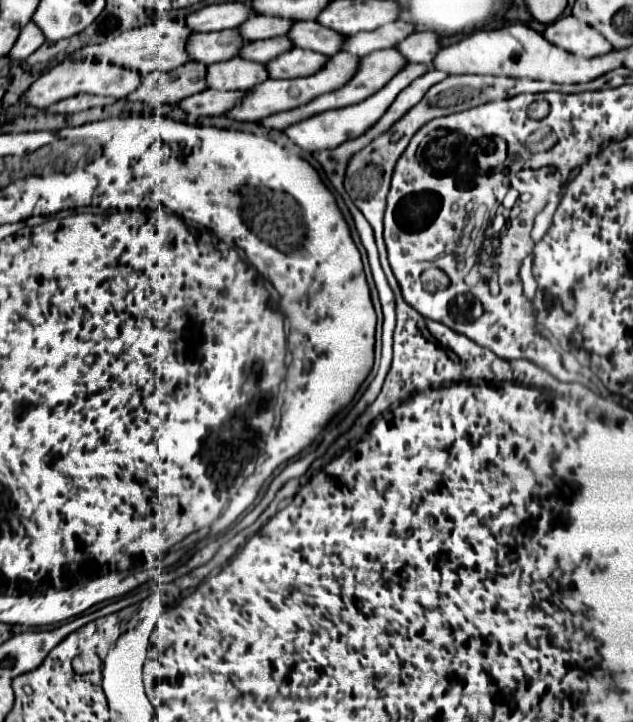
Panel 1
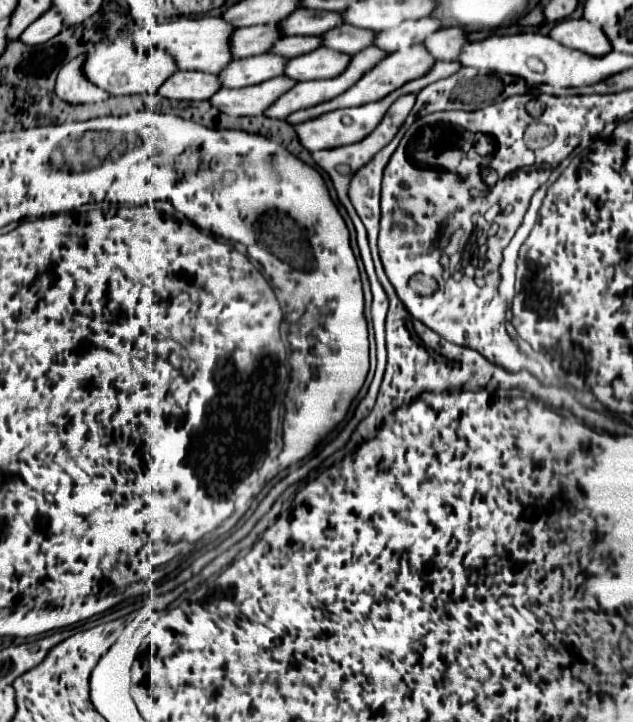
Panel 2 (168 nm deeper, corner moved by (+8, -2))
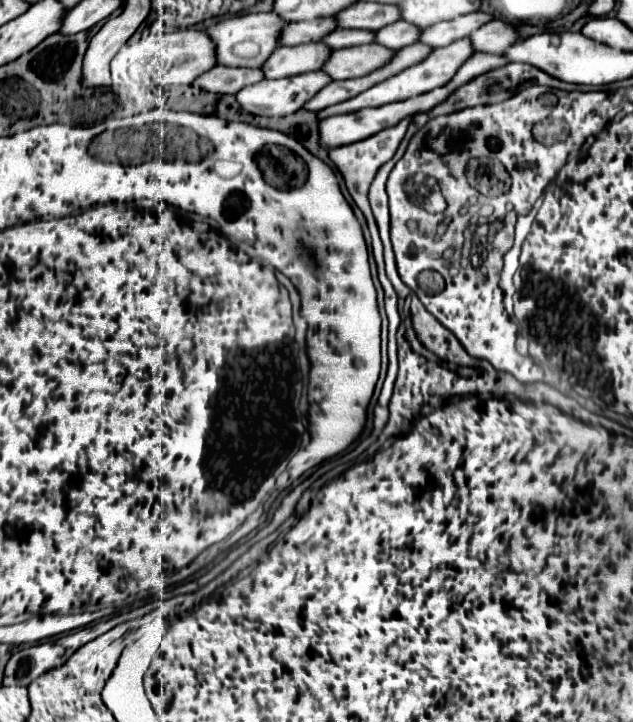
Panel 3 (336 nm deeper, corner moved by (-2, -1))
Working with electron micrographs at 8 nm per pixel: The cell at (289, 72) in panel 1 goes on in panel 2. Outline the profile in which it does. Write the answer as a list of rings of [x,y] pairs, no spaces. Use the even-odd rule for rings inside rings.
[[[318,47],[312,53],[288,59],[284,75],[294,81],[330,79],[332,75],[340,75],[340,71],[344,71],[348,59],[350,55],[336,55],[336,51],[324,51],[324,47]]]

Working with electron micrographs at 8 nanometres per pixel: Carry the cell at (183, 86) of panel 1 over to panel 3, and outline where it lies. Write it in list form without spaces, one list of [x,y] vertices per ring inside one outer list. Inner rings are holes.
[[[216,66],[210,72],[202,74],[194,84],[216,94],[236,94],[244,86],[256,84],[264,80],[264,72],[260,68],[230,68],[230,66]]]

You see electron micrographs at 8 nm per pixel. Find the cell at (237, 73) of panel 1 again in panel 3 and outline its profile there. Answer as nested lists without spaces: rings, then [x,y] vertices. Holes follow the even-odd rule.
[[[310,42],[302,46],[280,46],[264,64],[266,78],[288,78],[304,72],[320,70],[330,58],[332,48],[322,42]]]

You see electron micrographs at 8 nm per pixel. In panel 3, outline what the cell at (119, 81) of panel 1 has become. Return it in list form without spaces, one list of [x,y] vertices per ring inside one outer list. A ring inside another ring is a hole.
[[[174,30],[170,34],[146,34],[138,42],[128,42],[114,56],[110,70],[112,82],[120,86],[172,86],[192,84],[198,76],[218,64],[216,44],[204,30]]]

